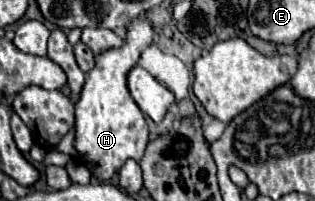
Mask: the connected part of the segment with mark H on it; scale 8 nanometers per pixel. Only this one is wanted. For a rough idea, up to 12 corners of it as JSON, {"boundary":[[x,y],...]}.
{"boundary":[[142,16],[96,56],[76,102],[74,148],[108,182],[140,160],[148,124],[126,74],[154,40]]}

